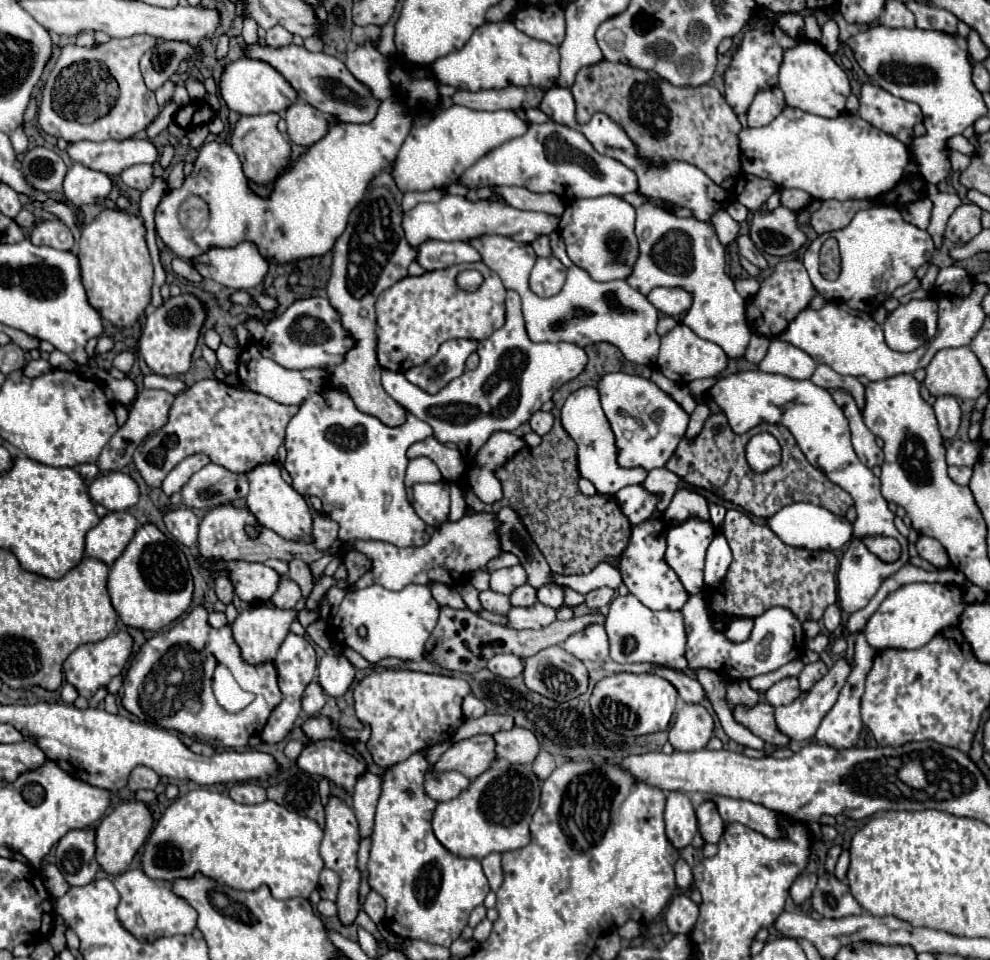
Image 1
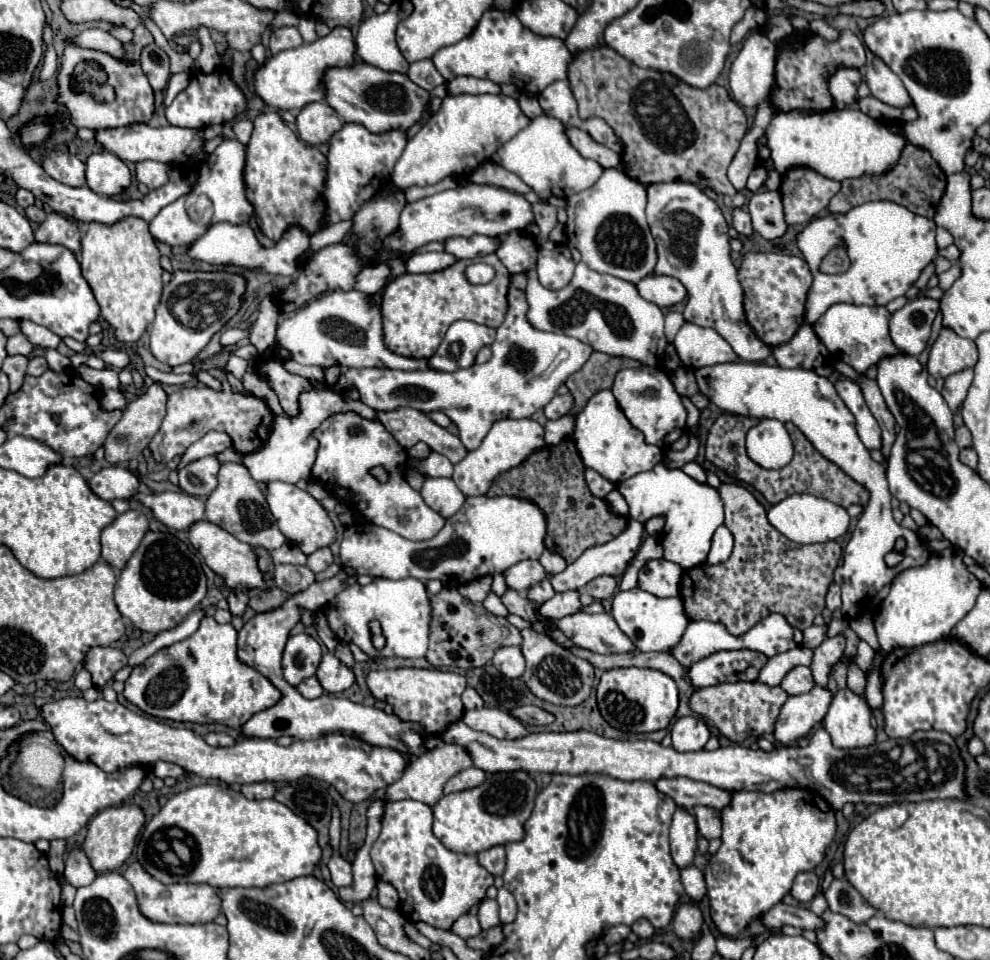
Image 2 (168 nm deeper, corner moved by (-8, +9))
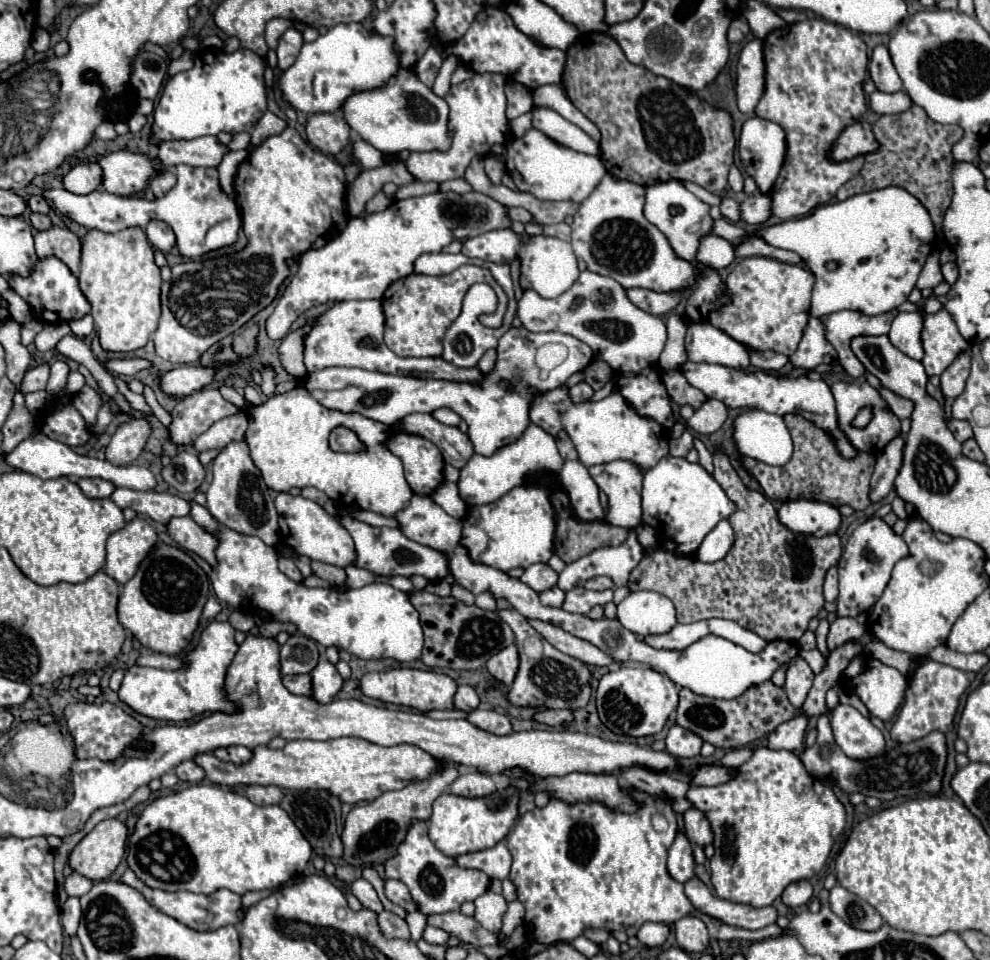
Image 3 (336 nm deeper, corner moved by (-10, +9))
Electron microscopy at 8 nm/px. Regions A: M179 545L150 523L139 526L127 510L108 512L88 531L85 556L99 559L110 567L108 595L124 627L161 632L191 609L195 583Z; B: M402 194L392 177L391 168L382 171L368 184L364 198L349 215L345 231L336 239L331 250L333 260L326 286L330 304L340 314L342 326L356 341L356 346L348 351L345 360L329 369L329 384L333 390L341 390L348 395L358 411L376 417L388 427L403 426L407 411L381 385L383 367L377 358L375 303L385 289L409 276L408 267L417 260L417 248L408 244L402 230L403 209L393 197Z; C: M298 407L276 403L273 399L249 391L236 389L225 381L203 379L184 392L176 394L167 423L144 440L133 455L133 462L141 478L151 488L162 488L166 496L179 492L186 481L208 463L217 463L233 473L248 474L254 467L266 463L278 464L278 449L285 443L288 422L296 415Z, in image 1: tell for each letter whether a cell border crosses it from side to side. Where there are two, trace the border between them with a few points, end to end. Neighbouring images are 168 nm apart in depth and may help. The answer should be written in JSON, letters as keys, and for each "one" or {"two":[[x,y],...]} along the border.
{"A":{"two":[[138,525],[124,549],[109,566]]},"B":"one","C":{"two":[[211,461],[203,452],[194,452],[183,458],[163,478],[161,486]]}}

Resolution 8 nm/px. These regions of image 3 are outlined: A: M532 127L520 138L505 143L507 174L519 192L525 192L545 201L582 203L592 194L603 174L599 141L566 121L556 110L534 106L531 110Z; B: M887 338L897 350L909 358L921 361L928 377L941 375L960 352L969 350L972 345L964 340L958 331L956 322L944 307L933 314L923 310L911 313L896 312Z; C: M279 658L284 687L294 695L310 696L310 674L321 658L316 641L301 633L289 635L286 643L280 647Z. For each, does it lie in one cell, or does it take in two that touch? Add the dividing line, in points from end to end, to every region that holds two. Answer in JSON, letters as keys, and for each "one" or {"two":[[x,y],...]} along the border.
{"A":{"two":[[532,127],[539,129],[562,145],[598,157]]},"B":{"two":[[921,310],[922,325],[919,331],[923,349],[921,360]]},"C":{"two":[[309,674],[303,672],[281,675]]}}

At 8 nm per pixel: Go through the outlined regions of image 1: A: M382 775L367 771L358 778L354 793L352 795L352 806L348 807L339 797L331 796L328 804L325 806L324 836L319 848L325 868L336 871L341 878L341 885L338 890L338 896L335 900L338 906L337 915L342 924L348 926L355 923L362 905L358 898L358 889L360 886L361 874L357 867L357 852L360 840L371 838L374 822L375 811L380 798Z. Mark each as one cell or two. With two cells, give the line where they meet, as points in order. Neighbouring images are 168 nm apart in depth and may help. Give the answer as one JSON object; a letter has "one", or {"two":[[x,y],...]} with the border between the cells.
{"A":{"two":[[350,808],[353,810],[357,820],[357,831],[361,839]]}}

